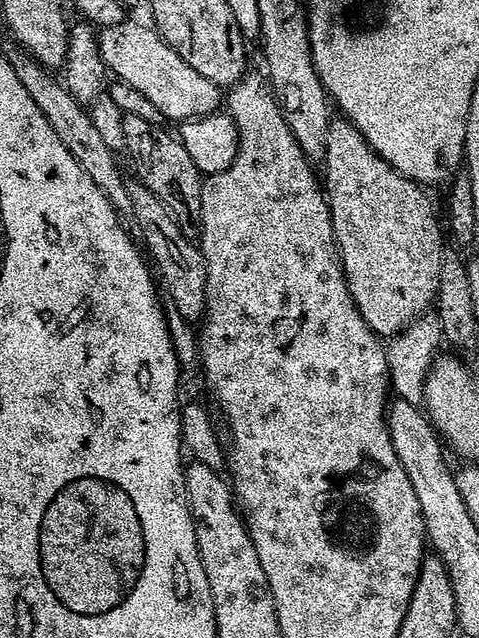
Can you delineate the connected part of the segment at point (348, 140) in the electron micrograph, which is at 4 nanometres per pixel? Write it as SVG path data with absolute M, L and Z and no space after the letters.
M337 116L332 119L327 128L327 140L325 141L325 157L323 167L325 166L325 178L323 174L323 189L329 200L329 211L331 212L331 224L335 232L335 240L339 248L341 257L341 267L345 273L345 283L349 289L351 300L355 308L363 316L363 320L378 336L396 336L405 327L412 326L426 313L425 310L434 305L437 296L437 285L439 284L439 272L441 271L441 248L443 245L443 222L437 219L437 214L433 211L433 202L428 198L426 191L418 183L411 181L407 176L400 174L393 165L387 160L383 160L367 144L367 140L361 135L353 123L344 116Z

